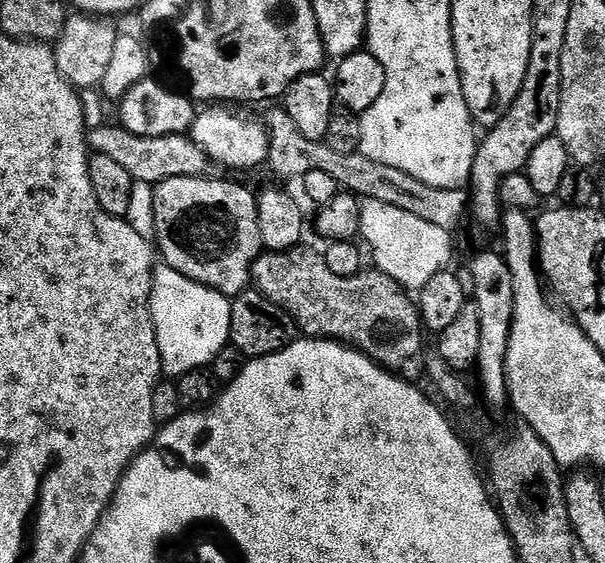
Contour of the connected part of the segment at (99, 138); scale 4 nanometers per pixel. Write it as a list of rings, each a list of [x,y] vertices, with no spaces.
[[[121,125],[94,127],[87,135],[89,149],[97,155],[113,158],[131,177],[142,185],[157,186],[172,177],[209,177],[214,170],[213,161],[191,137],[165,135],[164,138],[148,138],[134,135]]]

